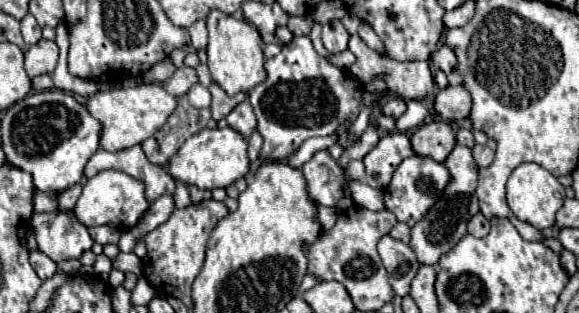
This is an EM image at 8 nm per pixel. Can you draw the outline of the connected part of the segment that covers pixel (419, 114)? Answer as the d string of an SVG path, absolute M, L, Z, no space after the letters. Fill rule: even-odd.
M406 100L406 106L408 106L406 112L396 118L396 130L398 132L410 132L410 130L418 128L428 114L426 106L420 100Z

